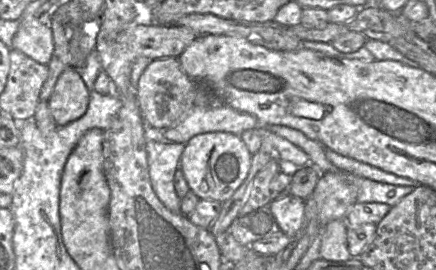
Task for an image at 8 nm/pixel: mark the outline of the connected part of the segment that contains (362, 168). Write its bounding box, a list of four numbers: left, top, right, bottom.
[324,148,417,186]

